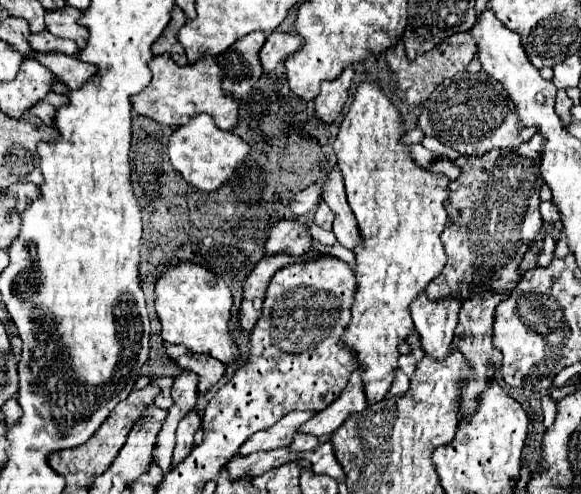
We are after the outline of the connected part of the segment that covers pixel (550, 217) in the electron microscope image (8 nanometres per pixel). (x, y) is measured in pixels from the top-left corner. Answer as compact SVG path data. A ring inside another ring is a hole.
M543 201L541 203L541 217L543 217L543 221L557 223L559 221L559 211L557 211L557 207L551 201Z

